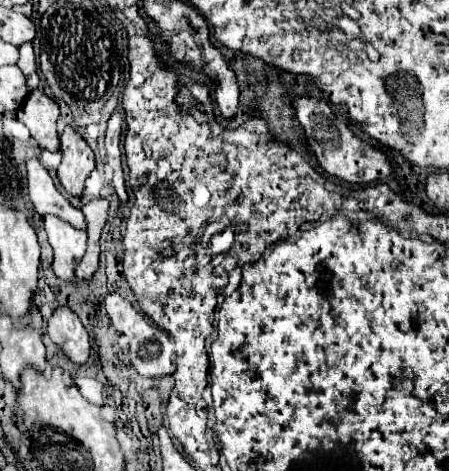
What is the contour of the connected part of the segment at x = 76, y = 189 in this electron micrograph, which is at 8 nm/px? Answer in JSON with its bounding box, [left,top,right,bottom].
[57,126,95,196]

